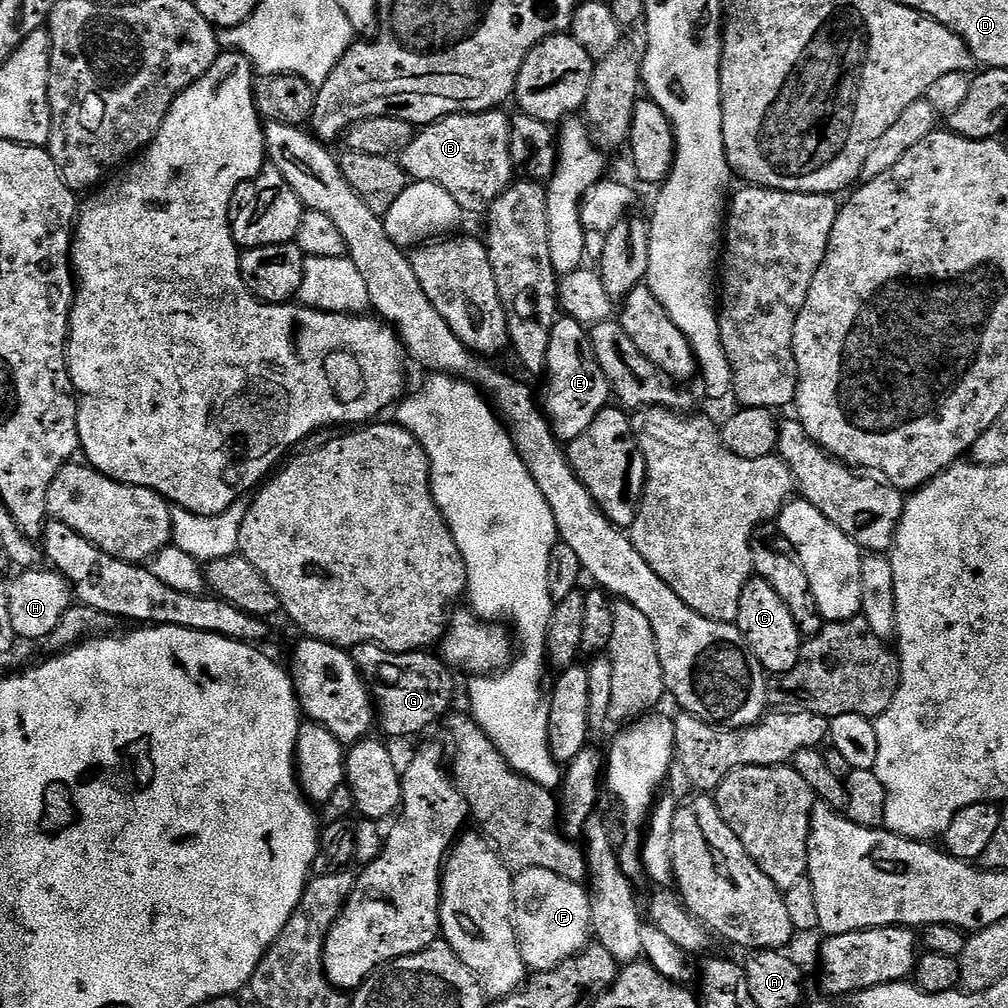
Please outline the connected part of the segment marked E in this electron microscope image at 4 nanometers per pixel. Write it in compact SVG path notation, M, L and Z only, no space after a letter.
M568 315L559 317L551 332L544 371L545 377L548 376L548 397L545 400L543 397L542 407L552 423L554 434L562 442L578 438L578 434L598 418L600 411L609 407L612 396L606 374L602 373L594 358L588 333L585 325Z

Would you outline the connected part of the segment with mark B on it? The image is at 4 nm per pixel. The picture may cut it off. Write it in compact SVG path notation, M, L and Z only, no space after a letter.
M504 110L487 112L457 112L443 116L432 124L425 124L415 133L412 141L398 155L400 165L413 181L425 180L442 186L458 202L465 213L483 213L496 201L514 180L514 169L511 162L510 132L512 121Z

